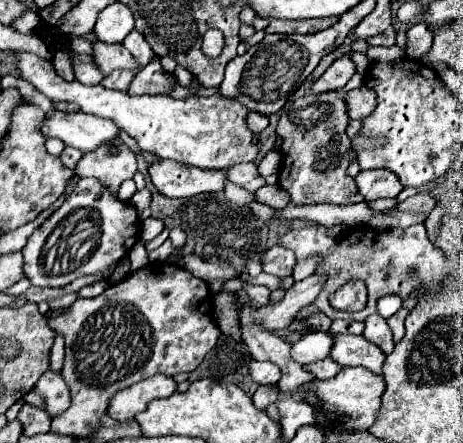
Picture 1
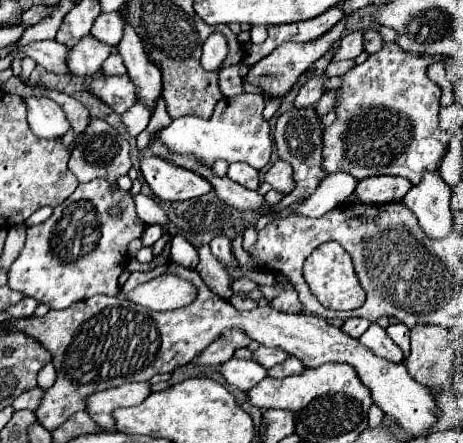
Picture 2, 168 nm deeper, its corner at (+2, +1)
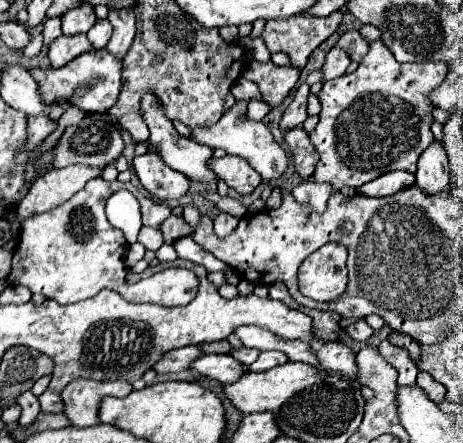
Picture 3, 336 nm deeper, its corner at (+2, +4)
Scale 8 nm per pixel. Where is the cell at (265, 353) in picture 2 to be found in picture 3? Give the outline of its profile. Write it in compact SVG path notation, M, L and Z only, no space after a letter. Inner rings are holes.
M233 346L233 348L229 350L229 354L231 354L237 362L249 366L249 364L253 364L253 362L257 360L259 350L255 350L255 348L245 348L245 346Z

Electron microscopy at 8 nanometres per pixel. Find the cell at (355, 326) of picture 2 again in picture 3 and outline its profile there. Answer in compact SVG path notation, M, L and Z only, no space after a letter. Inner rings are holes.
M357 320L357 322L353 322L351 326L345 328L345 332L347 332L355 342L367 342L367 340L371 338L371 334L373 334L371 326L369 326L365 320Z

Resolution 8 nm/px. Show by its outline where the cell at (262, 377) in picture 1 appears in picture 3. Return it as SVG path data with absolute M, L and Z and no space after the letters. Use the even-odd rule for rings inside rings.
M203 354L189 366L189 370L195 370L197 374L213 378L221 384L233 384L241 374L245 374L245 366L233 360L229 354Z

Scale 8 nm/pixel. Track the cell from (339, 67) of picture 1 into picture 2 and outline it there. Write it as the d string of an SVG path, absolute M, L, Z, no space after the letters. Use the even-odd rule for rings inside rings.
M315 75L315 77L311 77L299 89L299 93L295 97L295 107L311 107L311 105L315 105L321 99L321 95L323 95L325 81L327 81L327 75Z

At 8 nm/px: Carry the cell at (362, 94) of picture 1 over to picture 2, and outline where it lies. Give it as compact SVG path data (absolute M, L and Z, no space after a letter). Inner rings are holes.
M327 91L327 93L321 97L321 101L315 105L315 109L317 109L319 115L325 115L325 113L329 113L329 111L335 111L335 107L337 107L337 93L335 93L335 91Z

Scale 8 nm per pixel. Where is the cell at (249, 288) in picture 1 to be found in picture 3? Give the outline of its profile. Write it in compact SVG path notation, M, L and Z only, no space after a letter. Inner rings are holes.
M221 212L217 218L215 218L215 234L217 236L227 236L227 234L231 234L233 230L235 230L235 226L237 226L237 218L235 216L231 216L231 214L225 214L225 212Z

